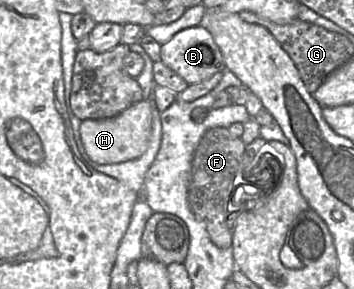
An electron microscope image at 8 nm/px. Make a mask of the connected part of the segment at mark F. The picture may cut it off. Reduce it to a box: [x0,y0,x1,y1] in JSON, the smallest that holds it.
[188,128,246,249]

